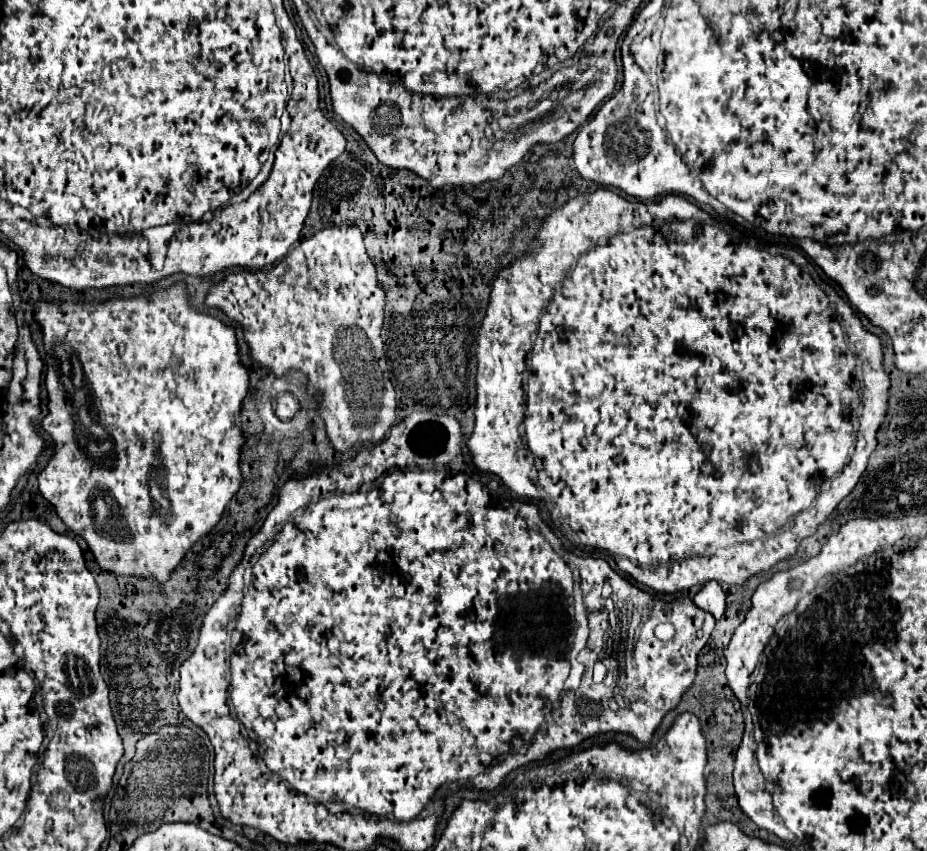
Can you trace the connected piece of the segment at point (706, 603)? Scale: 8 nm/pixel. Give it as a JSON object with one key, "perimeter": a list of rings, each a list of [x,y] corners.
{"perimeter":[[[708,582],[702,586],[702,590],[694,596],[694,604],[702,610],[708,610],[716,620],[724,614],[726,608],[726,596],[718,582]]]}

